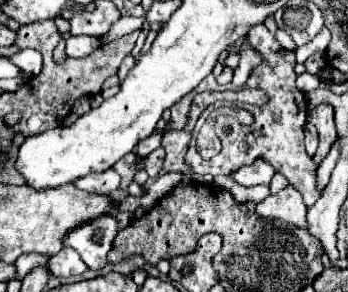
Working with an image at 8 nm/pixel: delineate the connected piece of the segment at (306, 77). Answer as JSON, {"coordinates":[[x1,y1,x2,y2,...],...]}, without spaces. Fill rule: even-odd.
{"coordinates":[[305,72,297,77,296,85,302,92,307,93,317,89,319,82,318,76]]}

